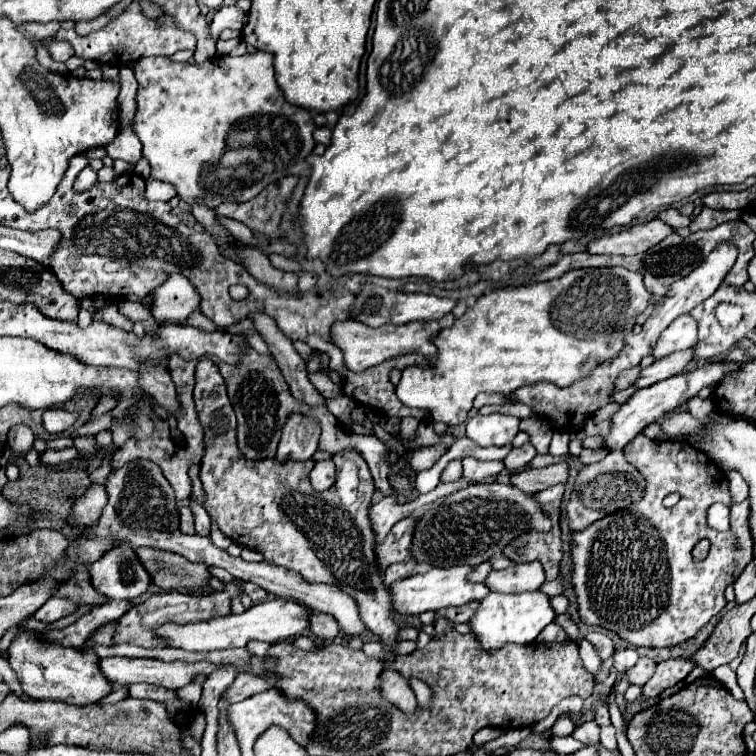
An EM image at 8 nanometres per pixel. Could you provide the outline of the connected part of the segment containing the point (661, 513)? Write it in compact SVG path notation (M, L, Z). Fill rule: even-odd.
M638 434L626 448L624 448L624 454L626 454L626 460L636 466L636 470L644 476L646 480L646 488L644 488L644 494L642 494L642 500L640 502L634 502L626 508L620 508L616 510L614 514L608 514L600 520L596 520L594 524L590 524L586 530L582 532L572 532L572 538L570 538L570 554L572 554L572 588L576 592L576 602L578 602L578 614L580 614L580 620L588 626L602 626L606 630L612 630L616 632L622 640L626 640L630 646L638 648L638 646L648 646L648 648L666 648L666 646L676 646L676 644L682 644L684 640L692 638L704 624L708 624L708 620L718 614L726 600L724 600L724 590L728 584L732 584L738 574L744 570L744 566L750 562L750 558L753 558L753 540L752 534L750 534L750 526L748 526L748 514L750 514L750 504L748 500L744 500L742 504L732 504L730 506L730 530L728 532L718 532L714 528L710 528L706 524L706 512L708 508L714 504L714 502L730 502L730 494L728 494L728 478L726 474L702 452L698 450L696 446L690 446L688 440L650 440L646 438L644 434ZM670 492L678 492L680 494L680 502L672 508L664 508L662 500L664 496L668 496ZM702 538L708 538L710 540L710 550L708 550L708 556L700 562L696 562L692 558L692 548L702 540Z

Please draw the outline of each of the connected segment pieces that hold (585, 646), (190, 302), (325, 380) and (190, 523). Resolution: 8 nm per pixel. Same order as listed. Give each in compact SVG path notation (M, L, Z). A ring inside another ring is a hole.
M582 640L580 642L580 658L584 662L584 668L590 672L590 674L596 674L600 668L602 668L602 662L594 650L594 646L590 646L590 642Z
M172 274L152 294L154 302L150 312L158 322L184 322L188 314L198 308L198 294L194 292L194 288L190 288L190 282L186 282L182 274Z
M320 371L315 373L309 373L308 377L321 395L323 395L325 398L336 398L343 394L341 387L332 382L325 372ZM315 373L320 374L315 375Z
M180 508L180 530L182 534L194 534L194 516L190 508Z

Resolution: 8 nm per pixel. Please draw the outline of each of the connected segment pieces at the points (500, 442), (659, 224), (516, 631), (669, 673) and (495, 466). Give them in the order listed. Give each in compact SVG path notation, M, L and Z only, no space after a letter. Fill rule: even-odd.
M474 414L466 424L466 436L480 446L504 446L518 434L518 418L510 414Z
M654 218L650 222L634 224L626 230L594 238L586 244L586 252L588 254L624 254L624 256L632 256L632 254L646 252L650 246L658 244L668 234L672 234L672 228L666 226L662 220Z
M492 592L488 594L474 618L468 620L468 626L472 630L472 634L478 638L480 648L486 652L498 650L504 644L530 644L538 638L538 634L550 624L554 622L554 610L548 602L548 596L542 592L518 592L518 594L500 594L500 592Z
M670 658L666 662L660 662L656 666L656 672L654 676L642 686L642 696L640 700L646 700L646 698L654 698L658 696L662 690L666 688L672 688L674 684L682 682L690 670L694 668L694 664L690 660L684 660L684 658Z
M466 456L462 460L464 464L464 478L470 480L470 482L480 482L484 478L490 478L490 476L496 476L504 470L504 462L502 460L476 460L476 458L470 458Z

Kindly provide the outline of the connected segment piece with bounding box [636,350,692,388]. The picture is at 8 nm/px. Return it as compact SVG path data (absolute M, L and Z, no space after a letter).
M690 350L674 352L666 358L662 358L662 360L656 360L654 364L650 364L648 368L644 368L640 372L640 378L636 380L636 388L646 388L646 386L652 386L660 380L666 380L666 378L672 378L672 376L680 374L690 360L692 360Z

